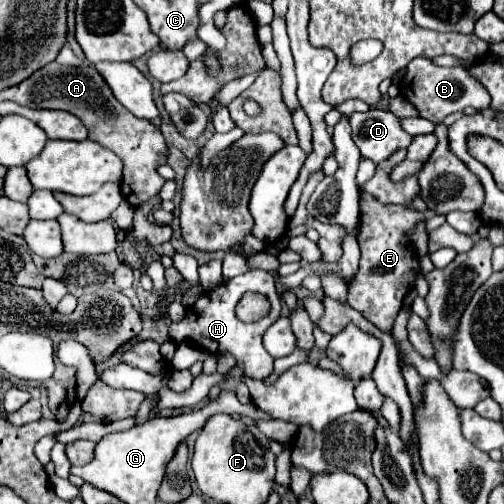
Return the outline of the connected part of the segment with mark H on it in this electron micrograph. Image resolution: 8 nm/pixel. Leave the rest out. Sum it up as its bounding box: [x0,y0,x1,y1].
[168,271,282,379]

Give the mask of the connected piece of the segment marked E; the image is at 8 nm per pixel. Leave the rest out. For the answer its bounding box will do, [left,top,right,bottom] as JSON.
[346,159,426,333]

